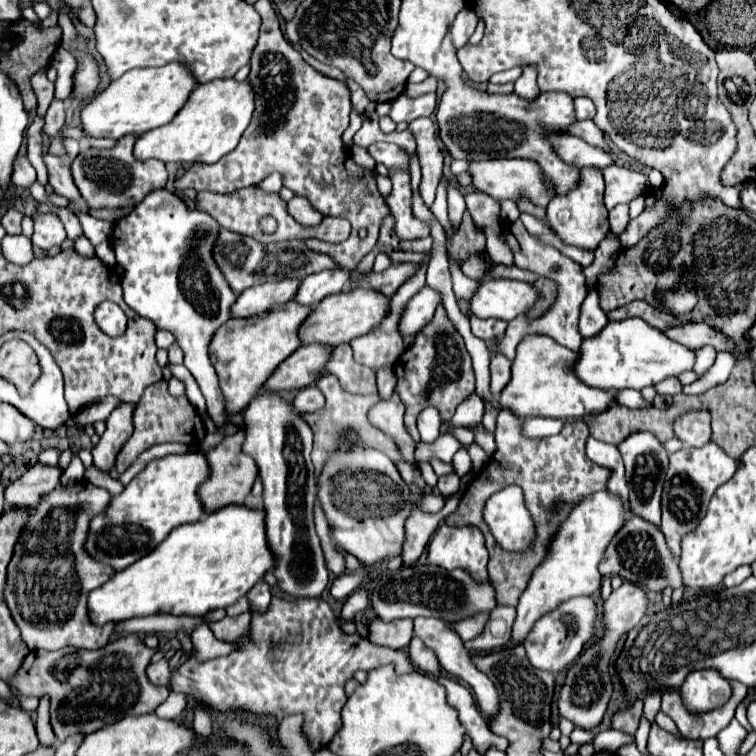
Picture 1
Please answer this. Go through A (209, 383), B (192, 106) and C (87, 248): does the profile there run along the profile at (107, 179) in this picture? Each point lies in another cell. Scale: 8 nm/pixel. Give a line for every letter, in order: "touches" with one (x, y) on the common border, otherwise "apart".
A: touches (144, 197)
B: touches (146, 160)
C: apart

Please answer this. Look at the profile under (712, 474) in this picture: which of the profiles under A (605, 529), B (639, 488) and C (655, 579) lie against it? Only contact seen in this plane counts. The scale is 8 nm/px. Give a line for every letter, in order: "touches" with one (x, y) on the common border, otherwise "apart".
A: apart
B: touches (661, 491)
C: touches (667, 545)

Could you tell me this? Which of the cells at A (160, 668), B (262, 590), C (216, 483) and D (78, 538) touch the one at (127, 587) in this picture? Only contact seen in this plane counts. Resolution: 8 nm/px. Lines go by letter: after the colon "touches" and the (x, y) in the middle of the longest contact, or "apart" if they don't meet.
A: apart
B: touches (252, 587)
C: touches (224, 507)
D: touches (87, 607)

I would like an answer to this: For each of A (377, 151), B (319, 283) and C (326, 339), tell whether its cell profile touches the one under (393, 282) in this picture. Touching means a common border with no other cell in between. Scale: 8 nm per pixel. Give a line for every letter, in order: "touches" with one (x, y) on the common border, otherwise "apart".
A: apart
B: touches (348, 279)
C: touches (369, 287)

